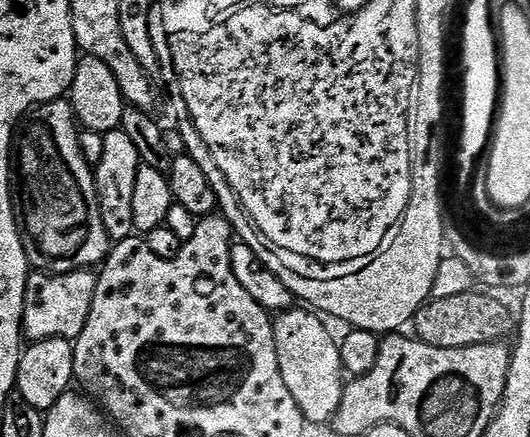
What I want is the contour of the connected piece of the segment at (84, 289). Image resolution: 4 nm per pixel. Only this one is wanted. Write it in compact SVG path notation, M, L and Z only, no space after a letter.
M79 269L73 273L49 275L39 271L28 274L26 299L24 300L23 336L29 342L46 339L66 339L75 342L86 327L90 315L90 303L94 303L97 274L92 269Z

